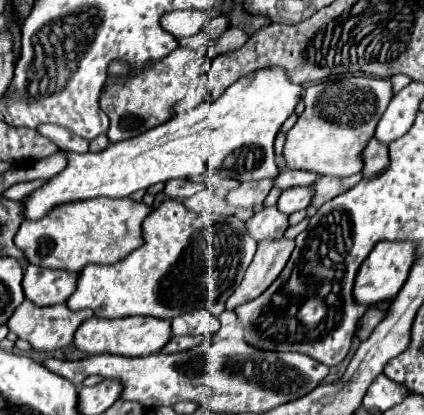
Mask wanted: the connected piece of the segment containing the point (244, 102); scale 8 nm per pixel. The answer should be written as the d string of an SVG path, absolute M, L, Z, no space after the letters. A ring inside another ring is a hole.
M259 69L241 77L217 101L201 103L133 139L111 143L101 153L67 153L69 165L23 201L25 219L39 219L61 203L101 195L113 199L129 197L159 181L179 177L185 179L219 171L221 177L241 183L277 177L279 169L275 165L273 141L287 117L295 113L301 95L303 87L295 85L285 69Z

